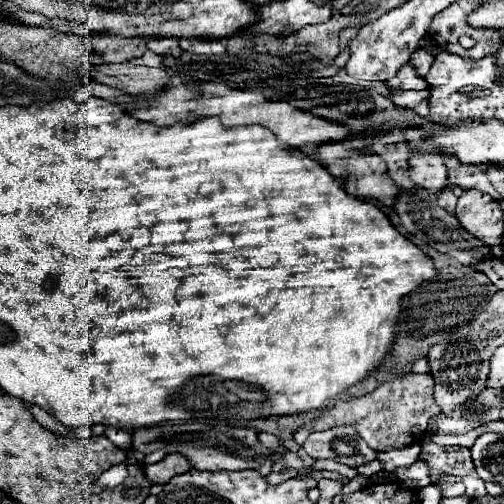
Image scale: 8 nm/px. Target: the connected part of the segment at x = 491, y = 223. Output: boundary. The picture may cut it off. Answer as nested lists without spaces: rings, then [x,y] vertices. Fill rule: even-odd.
[[[469,189],[459,197],[457,219],[465,231],[483,241],[487,247],[503,245],[503,213],[489,195]]]

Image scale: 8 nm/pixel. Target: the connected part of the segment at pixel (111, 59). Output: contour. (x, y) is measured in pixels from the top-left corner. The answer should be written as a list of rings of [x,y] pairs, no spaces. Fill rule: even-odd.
[[[95,35],[91,45],[103,57],[105,63],[123,63],[141,57],[147,51],[147,41],[141,37],[119,37],[119,35]]]

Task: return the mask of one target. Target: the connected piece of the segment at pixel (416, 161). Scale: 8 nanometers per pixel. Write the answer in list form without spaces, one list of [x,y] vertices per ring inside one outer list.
[[[417,153],[409,161],[409,177],[413,183],[417,183],[419,187],[429,189],[433,193],[439,193],[441,189],[449,187],[447,167],[445,167],[441,155]]]

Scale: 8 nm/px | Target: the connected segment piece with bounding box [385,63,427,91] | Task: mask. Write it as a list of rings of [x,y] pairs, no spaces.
[[[411,63],[403,65],[403,69],[399,69],[399,73],[395,77],[391,77],[391,81],[385,81],[389,91],[407,91],[407,89],[427,89],[425,79],[415,75],[415,69]]]

